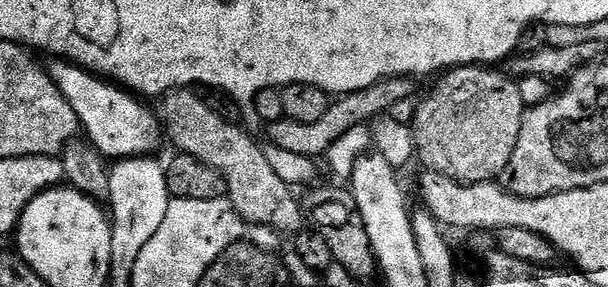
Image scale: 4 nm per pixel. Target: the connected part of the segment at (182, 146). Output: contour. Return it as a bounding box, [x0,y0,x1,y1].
[158,89,301,233]

